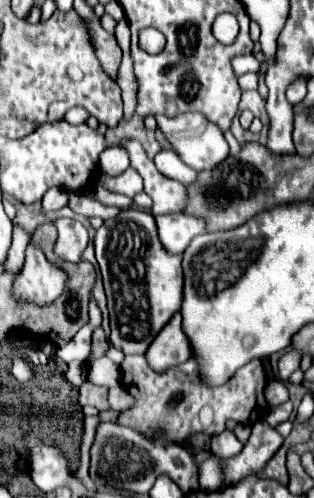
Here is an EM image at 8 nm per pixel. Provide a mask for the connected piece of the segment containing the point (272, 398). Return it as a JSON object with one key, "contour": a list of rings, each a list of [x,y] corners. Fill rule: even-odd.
{"contour":[[[270,381],[266,387],[266,401],[268,405],[278,405],[288,401],[288,389],[282,381]]]}

